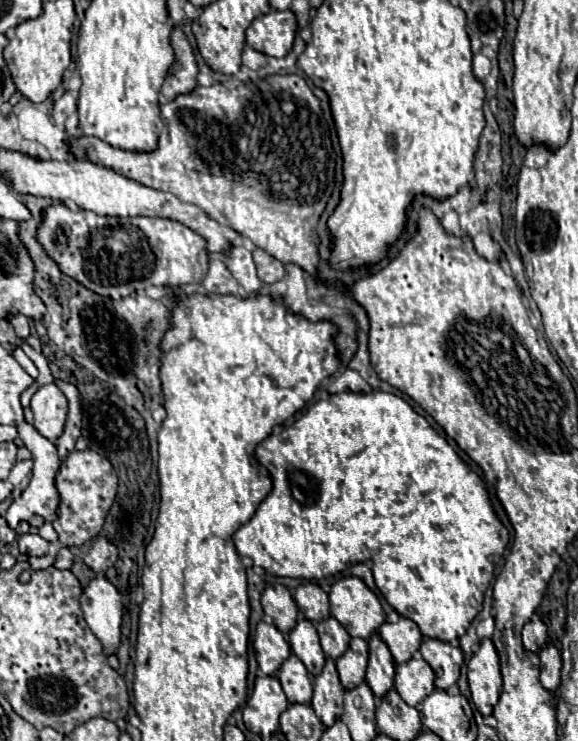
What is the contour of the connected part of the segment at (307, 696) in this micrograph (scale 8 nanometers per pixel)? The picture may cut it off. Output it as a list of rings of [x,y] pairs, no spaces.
[[[291,654],[279,668],[277,678],[287,694],[287,700],[291,704],[307,704],[311,700],[311,692],[313,692],[313,684],[309,678],[307,668],[303,666],[303,662]]]

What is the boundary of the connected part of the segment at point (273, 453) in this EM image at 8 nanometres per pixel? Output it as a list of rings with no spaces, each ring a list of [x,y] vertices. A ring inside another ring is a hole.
[[[371,390],[371,392],[339,392],[331,394],[327,400],[319,400],[313,406],[307,408],[307,412],[295,420],[291,426],[285,426],[279,434],[267,436],[255,450],[255,458],[261,466],[267,468],[273,490],[265,496],[265,500],[259,504],[253,518],[243,524],[235,536],[233,542],[237,546],[237,552],[241,556],[249,556],[257,566],[265,568],[265,572],[275,576],[289,576],[289,578],[305,578],[305,580],[319,580],[337,572],[343,572],[351,564],[357,562],[373,562],[371,570],[375,576],[375,584],[385,596],[385,600],[401,614],[415,624],[419,624],[419,630],[423,636],[439,636],[441,640],[455,640],[461,638],[471,620],[481,612],[483,594],[493,578],[495,564],[501,560],[507,544],[509,544],[509,532],[499,520],[491,500],[489,492],[477,472],[469,468],[467,462],[461,460],[461,456],[455,452],[455,448],[421,416],[417,414],[403,398],[383,392],[383,390]]]

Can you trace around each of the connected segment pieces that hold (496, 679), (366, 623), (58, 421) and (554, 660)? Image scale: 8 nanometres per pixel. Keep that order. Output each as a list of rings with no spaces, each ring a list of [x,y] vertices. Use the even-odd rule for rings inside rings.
[[[485,638],[479,644],[479,650],[473,654],[467,676],[469,676],[471,696],[473,696],[477,710],[483,716],[489,716],[493,710],[493,704],[497,704],[499,694],[501,694],[499,656],[489,638]]]
[[[347,576],[335,582],[329,592],[329,602],[331,614],[351,636],[367,640],[385,622],[379,598],[357,576]]]
[[[53,382],[41,386],[31,398],[31,410],[35,416],[35,430],[55,442],[63,432],[67,416],[67,398],[59,386]]]
[[[547,644],[545,648],[539,650],[539,660],[541,660],[541,684],[547,690],[557,690],[559,680],[561,680],[561,654],[555,644]]]

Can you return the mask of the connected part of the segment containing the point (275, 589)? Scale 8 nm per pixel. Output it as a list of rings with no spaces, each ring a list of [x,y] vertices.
[[[269,584],[261,594],[261,606],[265,614],[281,632],[289,632],[297,620],[297,604],[283,584]]]

